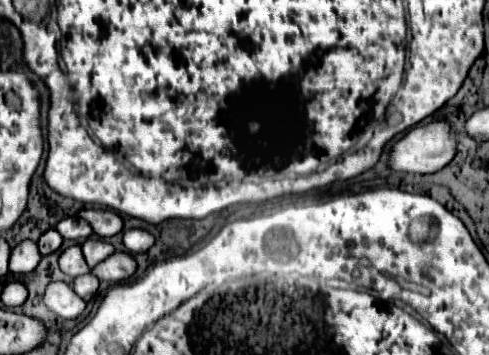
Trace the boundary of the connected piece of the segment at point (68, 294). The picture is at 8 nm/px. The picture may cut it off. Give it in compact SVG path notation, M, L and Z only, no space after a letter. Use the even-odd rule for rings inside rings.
M50 282L46 286L42 302L46 304L46 308L52 314L56 314L64 320L78 318L86 308L86 302L78 294L74 294L72 286L66 282Z

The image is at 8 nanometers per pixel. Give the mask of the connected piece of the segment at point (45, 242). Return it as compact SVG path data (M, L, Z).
M56 230L44 232L44 234L40 236L40 240L38 240L38 248L40 248L40 254L42 254L42 256L56 252L56 250L60 248L60 244L62 244L62 236L60 236Z

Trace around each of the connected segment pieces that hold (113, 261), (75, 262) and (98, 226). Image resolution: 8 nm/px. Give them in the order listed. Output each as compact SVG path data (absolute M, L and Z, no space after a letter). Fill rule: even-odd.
M114 252L106 260L102 260L102 264L92 268L94 276L98 280L106 280L106 282L126 280L126 278L130 278L134 274L134 270L136 270L136 262L126 252Z
M78 244L66 248L66 250L60 254L60 260L58 260L58 262L60 262L60 270L62 270L64 274L68 274L70 278L78 278L78 276L90 272L90 268L88 268L88 264L86 264L86 260L84 260L82 250L80 250Z
M86 208L86 210L80 210L78 216L82 220L86 220L94 234L102 236L102 238L108 238L108 236L114 236L122 230L122 218L112 212L112 210L104 210L104 208Z

